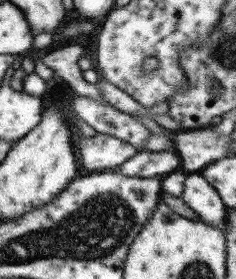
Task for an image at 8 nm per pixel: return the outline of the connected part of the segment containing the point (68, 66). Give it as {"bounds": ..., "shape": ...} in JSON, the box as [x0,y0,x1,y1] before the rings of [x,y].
{"bounds":[30,45,109,105],"shape":[[[70,45],[60,49],[52,49],[37,59],[34,54],[30,54],[30,59],[33,63],[36,63],[36,61],[42,62],[54,75],[68,84],[77,96],[88,97],[88,99],[94,99],[102,105],[109,105],[103,101],[96,85],[90,85],[82,78],[81,71],[76,64],[80,55],[83,55],[82,47],[80,45]]]}

